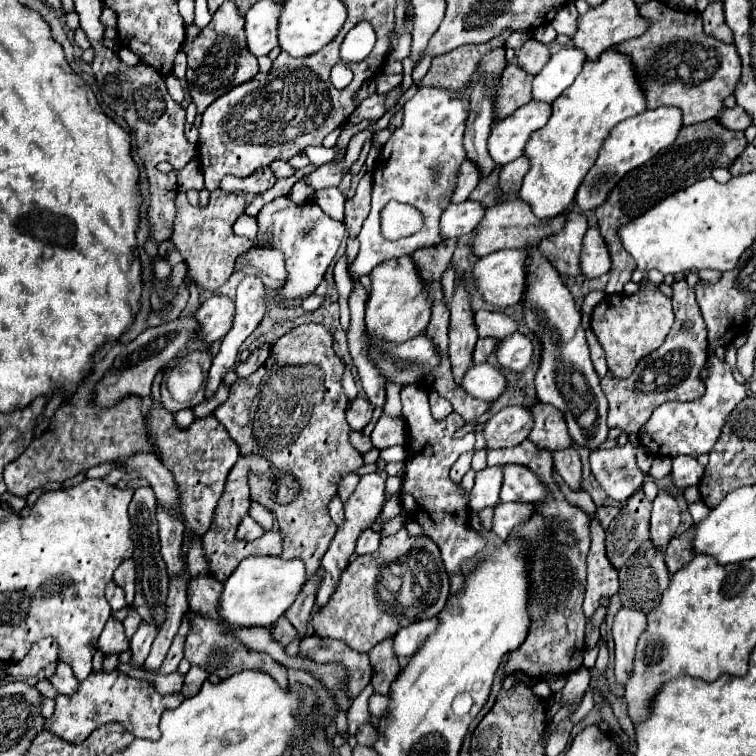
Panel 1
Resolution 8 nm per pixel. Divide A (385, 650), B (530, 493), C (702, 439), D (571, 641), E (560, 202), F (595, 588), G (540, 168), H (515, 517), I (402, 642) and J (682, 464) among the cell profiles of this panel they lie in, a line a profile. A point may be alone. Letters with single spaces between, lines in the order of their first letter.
A
B
C
D
E G
F
H
I
J

